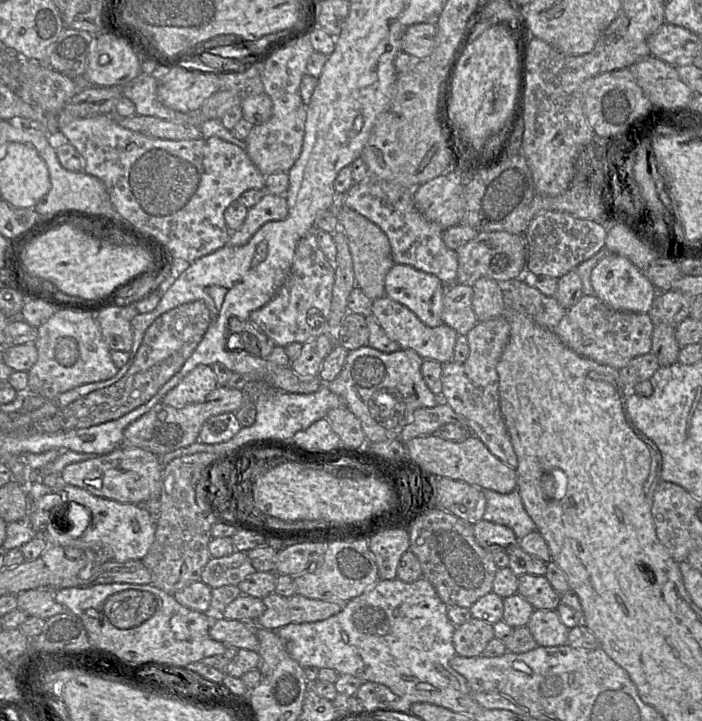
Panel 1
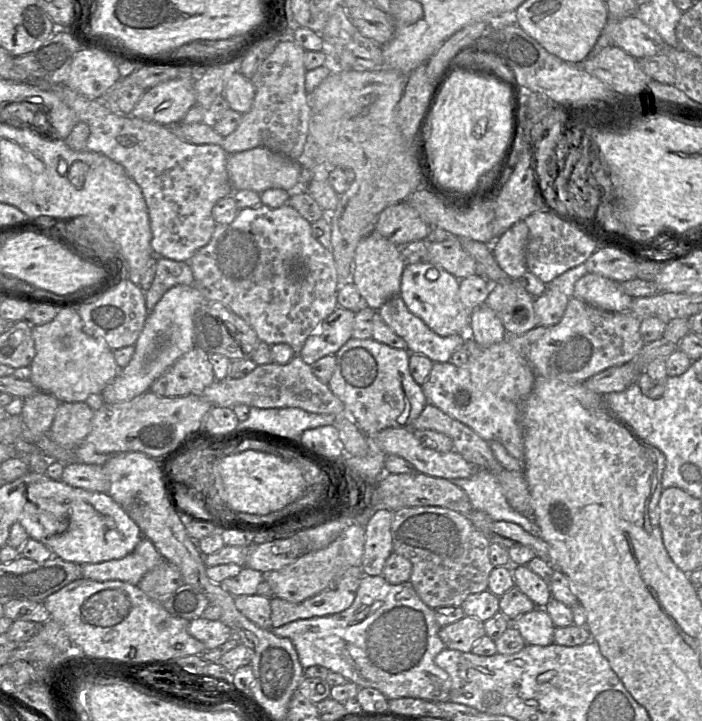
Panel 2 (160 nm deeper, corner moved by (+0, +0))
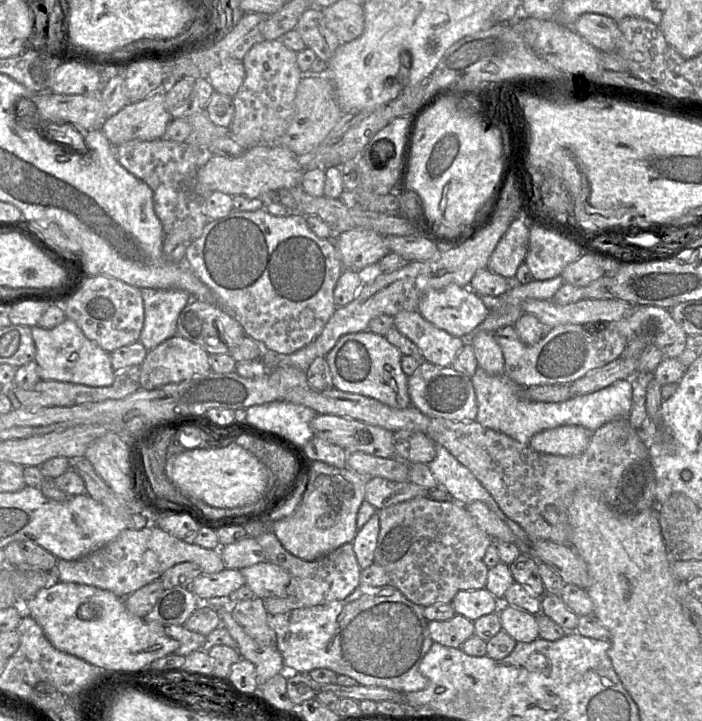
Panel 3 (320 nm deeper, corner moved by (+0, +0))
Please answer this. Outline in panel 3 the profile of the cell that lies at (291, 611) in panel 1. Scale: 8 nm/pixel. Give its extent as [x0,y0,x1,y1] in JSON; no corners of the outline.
[255,531,362,615]

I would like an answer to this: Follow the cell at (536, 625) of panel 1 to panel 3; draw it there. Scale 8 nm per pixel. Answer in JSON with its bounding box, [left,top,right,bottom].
[497,604,539,642]

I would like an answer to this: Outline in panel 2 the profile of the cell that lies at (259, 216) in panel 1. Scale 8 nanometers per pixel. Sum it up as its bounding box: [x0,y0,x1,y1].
[188,203,339,355]

